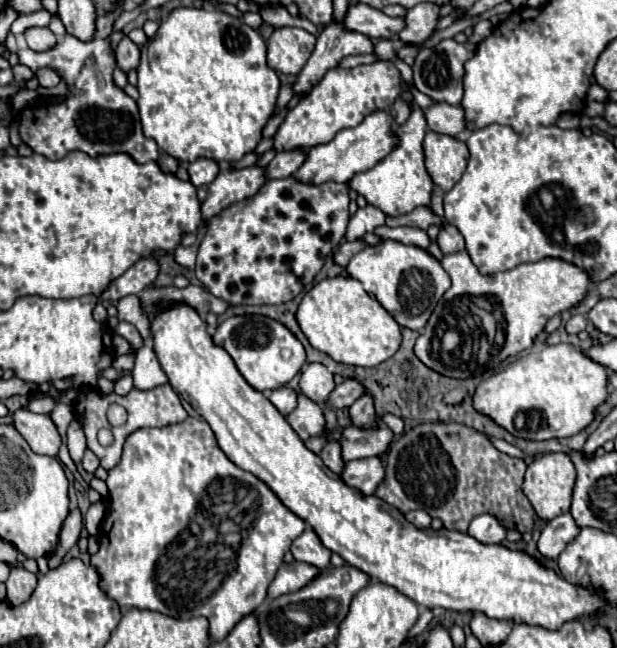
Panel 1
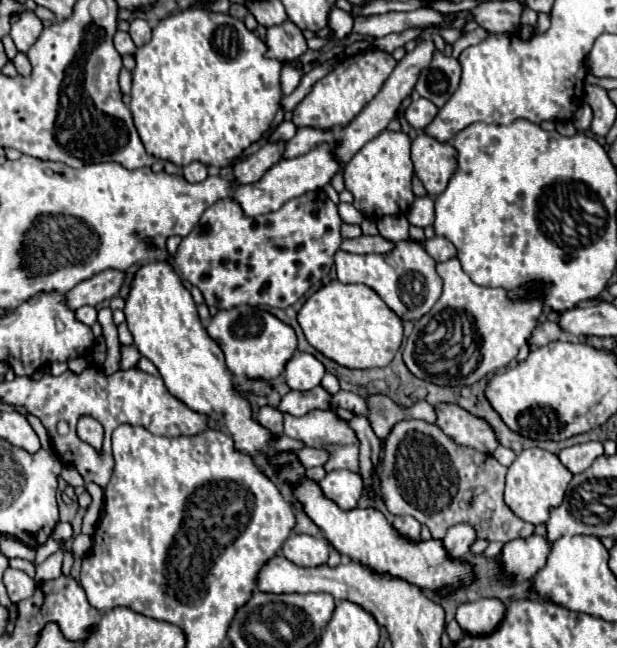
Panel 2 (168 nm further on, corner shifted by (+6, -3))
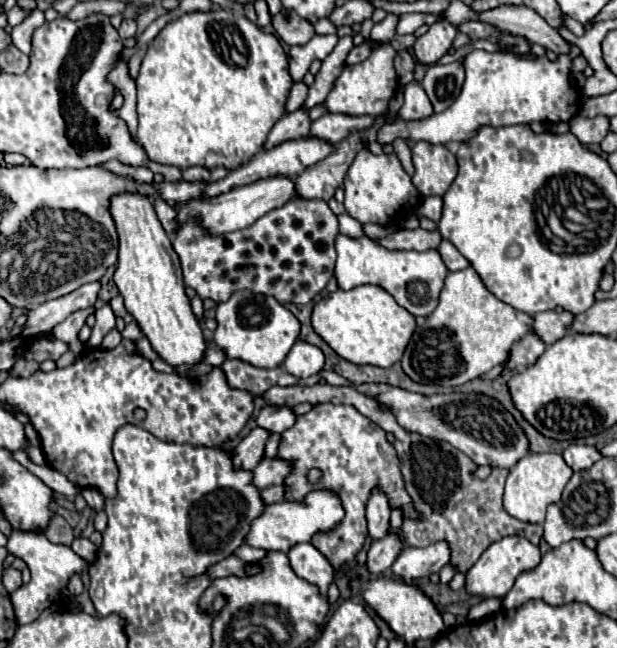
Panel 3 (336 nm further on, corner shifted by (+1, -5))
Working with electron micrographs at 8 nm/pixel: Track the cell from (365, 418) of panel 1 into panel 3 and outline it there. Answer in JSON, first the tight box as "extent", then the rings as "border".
{"extent":[365,488,389,540],"border":[[[373,488],[365,512],[367,512],[369,536],[373,540],[379,540],[381,536],[385,536],[385,532],[389,532],[389,500],[381,488]]]}

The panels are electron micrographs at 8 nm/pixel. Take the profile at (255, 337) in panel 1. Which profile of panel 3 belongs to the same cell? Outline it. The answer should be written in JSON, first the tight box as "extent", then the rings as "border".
{"extent":[213,292,299,368],"border":[[[235,292],[225,304],[217,304],[217,330],[213,342],[229,360],[241,360],[255,368],[279,368],[299,340],[299,320],[273,296]]]}

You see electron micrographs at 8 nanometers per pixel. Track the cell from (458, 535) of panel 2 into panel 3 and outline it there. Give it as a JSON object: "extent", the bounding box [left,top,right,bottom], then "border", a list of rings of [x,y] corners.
{"extent":[391,542,451,580],"border":[[[437,542],[425,548],[407,546],[405,552],[391,566],[393,576],[403,580],[415,580],[439,572],[445,564],[451,562],[451,546],[449,542]]]}

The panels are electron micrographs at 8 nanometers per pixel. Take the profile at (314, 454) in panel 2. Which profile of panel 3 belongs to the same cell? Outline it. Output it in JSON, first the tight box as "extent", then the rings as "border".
{"extent":[253,458,293,488],"border":[[[265,458],[255,470],[253,470],[253,484],[257,488],[267,488],[273,484],[283,484],[285,478],[291,474],[293,462],[283,458]]]}

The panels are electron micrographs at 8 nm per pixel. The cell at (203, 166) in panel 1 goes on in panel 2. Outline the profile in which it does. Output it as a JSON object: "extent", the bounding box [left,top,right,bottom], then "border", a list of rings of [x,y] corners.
{"extent":[182,162,208,182],"border":[[[192,162],[192,164],[182,168],[182,176],[188,182],[202,182],[208,176],[208,170],[206,170],[206,166],[202,162]]]}

